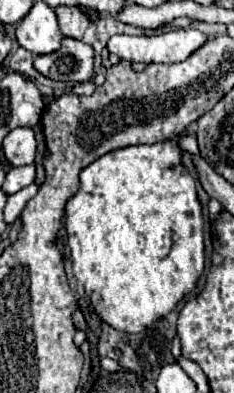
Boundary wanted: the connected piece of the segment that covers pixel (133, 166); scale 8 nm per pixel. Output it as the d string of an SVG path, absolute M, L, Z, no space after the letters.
M179 136L155 144L125 146L103 154L83 168L81 186L66 203L65 230L73 274L83 284L91 306L103 322L115 330L135 334L167 316L195 288L205 268L203 212L195 180L183 166Z

